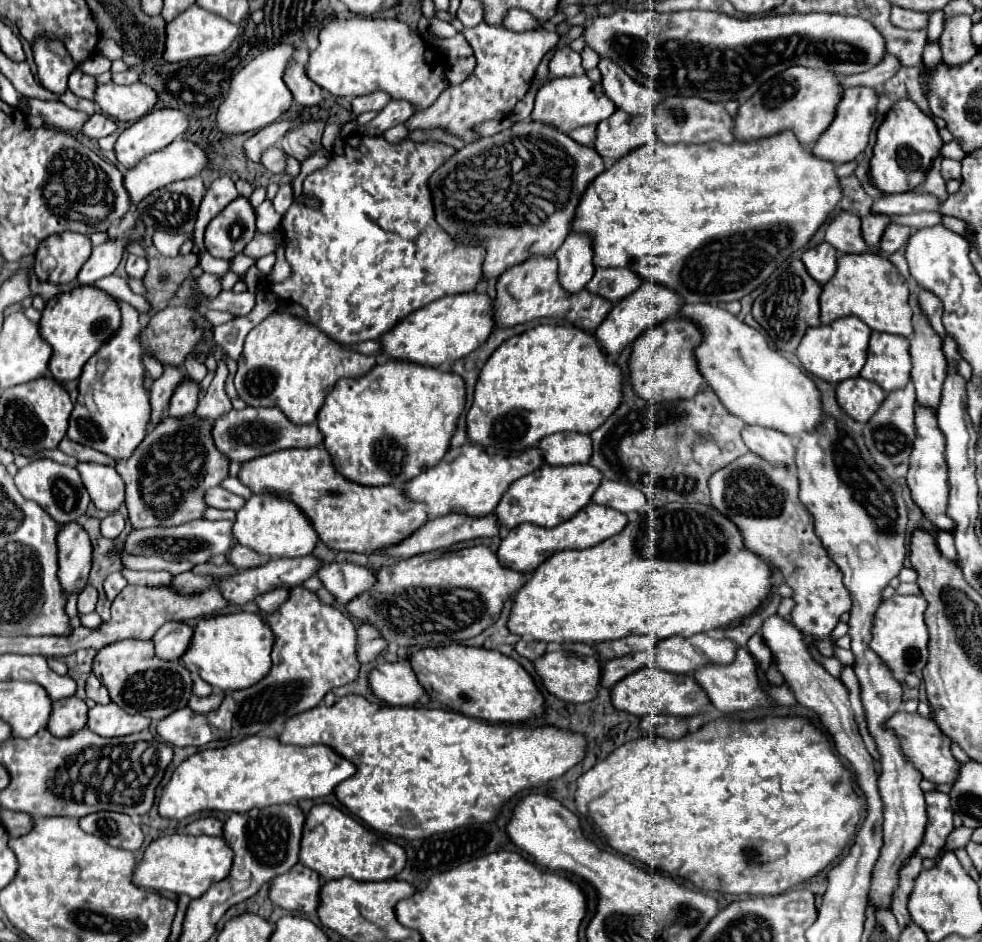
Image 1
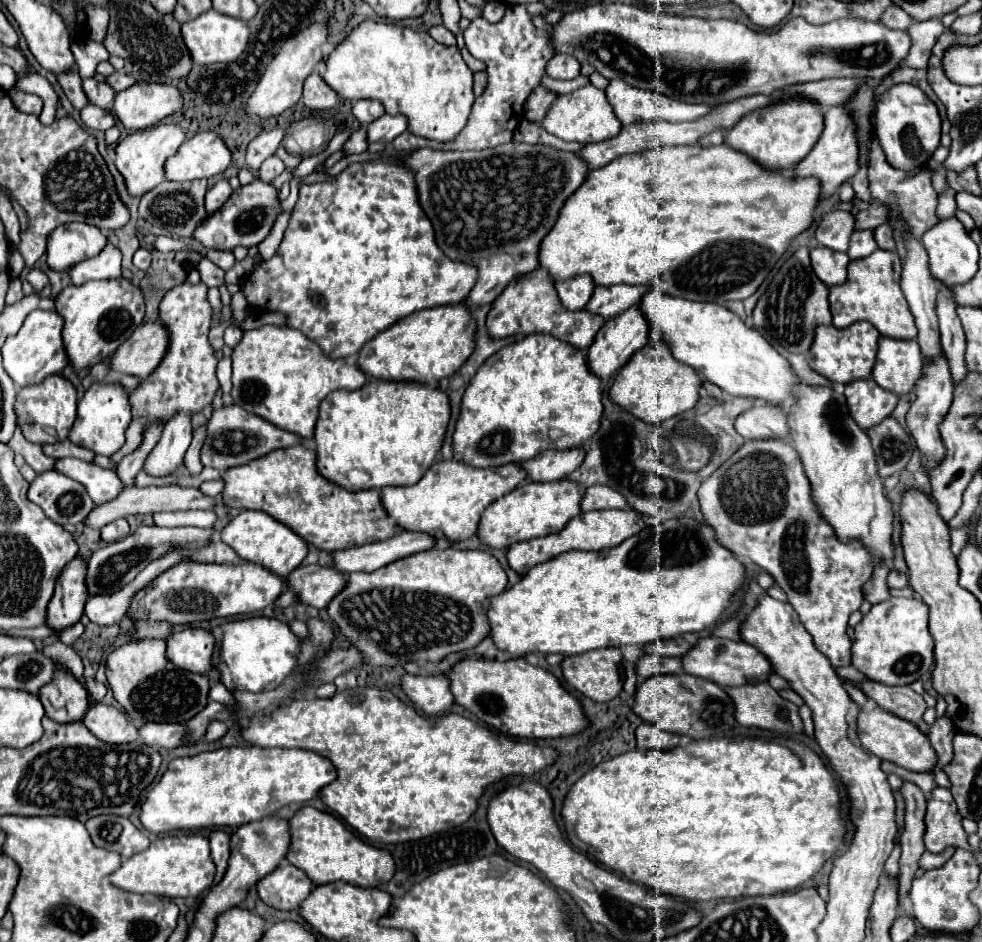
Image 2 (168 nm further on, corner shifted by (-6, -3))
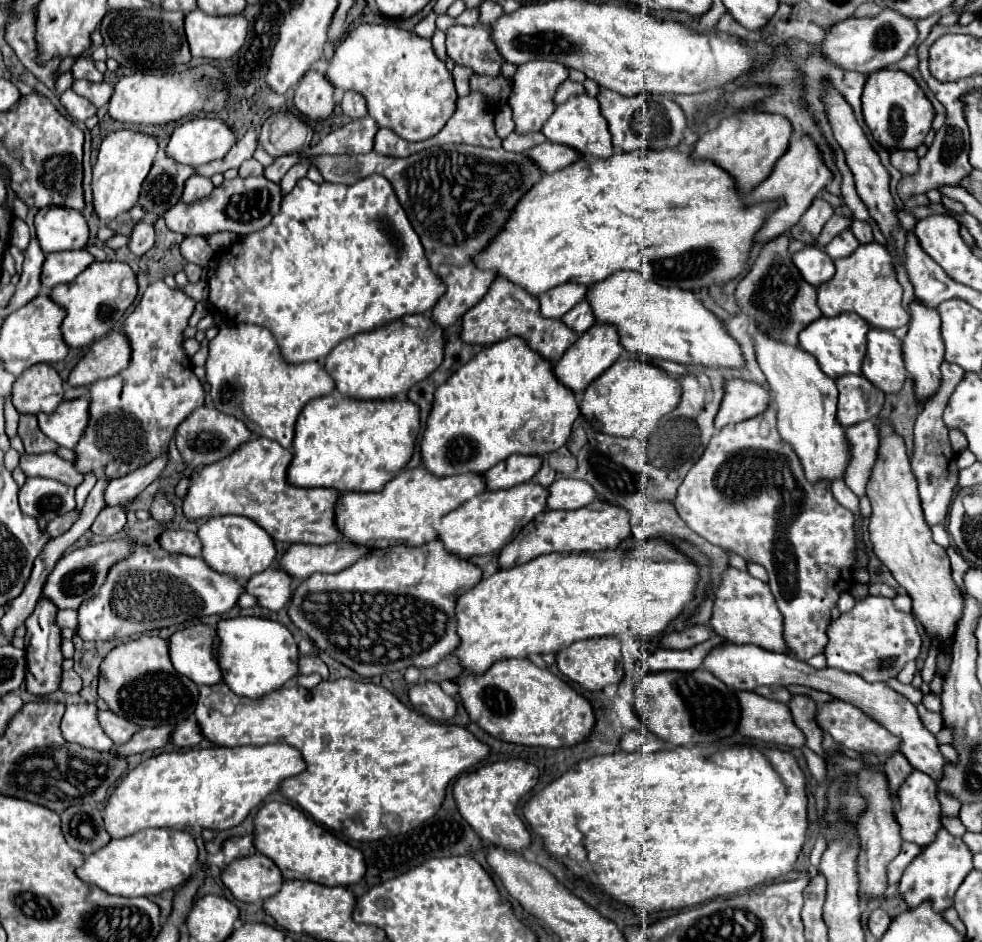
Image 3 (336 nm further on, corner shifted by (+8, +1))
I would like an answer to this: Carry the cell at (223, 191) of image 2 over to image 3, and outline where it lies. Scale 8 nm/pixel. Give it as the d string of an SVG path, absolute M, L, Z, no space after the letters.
M192 175L188 181L186 181L186 187L184 187L184 195L182 195L182 201L184 203L194 203L198 199L204 199L212 193L214 185L208 177L202 177L202 175Z

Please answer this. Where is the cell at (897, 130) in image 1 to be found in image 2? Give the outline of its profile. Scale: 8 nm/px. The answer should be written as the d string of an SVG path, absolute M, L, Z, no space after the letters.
M910 83L892 85L878 97L874 105L874 127L886 159L890 165L900 167L908 173L920 163L922 167L928 165L932 153L940 145L940 123L942 121L938 107L926 97L922 89Z

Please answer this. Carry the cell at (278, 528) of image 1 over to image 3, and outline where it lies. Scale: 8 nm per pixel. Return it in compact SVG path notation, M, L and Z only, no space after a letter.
M218 515L210 517L200 529L198 537L204 545L202 559L220 573L230 573L238 581L246 583L252 575L262 573L276 559L276 543L274 539L254 521L242 515Z

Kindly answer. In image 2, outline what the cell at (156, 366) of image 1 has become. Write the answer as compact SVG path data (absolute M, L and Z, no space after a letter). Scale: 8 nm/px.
M136 418L130 423L125 433L125 444L120 448L119 451L111 456L111 459L115 463L120 463L125 455L131 453L140 445L142 441L144 423L146 423L146 420L144 418Z

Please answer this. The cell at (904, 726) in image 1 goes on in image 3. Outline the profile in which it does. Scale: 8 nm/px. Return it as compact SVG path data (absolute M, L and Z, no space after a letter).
M836 699L836 701L824 703L822 707L818 707L816 723L824 731L828 731L836 743L840 743L846 749L854 749L858 753L870 753L870 755L876 755L882 761L900 751L900 743L902 741L898 741L898 737L894 737L886 727L878 725L872 717L868 717L858 707L854 707L854 705L846 703L846 701L838 701Z

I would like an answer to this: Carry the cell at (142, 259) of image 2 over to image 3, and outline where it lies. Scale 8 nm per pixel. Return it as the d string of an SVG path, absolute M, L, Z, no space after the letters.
M138 223L138 225L134 227L132 239L130 239L130 243L128 243L128 249L130 249L136 257L142 257L152 245L154 245L154 227L148 225L148 223Z

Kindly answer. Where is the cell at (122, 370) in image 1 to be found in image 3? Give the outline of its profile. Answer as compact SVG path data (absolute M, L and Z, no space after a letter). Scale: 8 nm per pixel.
M84 397L62 401L50 415L38 413L38 425L46 437L62 447L74 449L90 421L90 403Z

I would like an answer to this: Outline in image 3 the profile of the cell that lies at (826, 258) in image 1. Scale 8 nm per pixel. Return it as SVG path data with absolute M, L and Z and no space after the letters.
M808 245L802 251L794 253L792 261L800 269L802 277L814 287L830 281L836 273L834 261L824 253L824 249L816 247L816 245Z

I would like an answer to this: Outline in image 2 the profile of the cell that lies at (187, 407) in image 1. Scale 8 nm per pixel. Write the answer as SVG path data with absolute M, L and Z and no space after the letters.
M178 413L164 425L160 441L144 461L144 471L152 477L166 477L176 473L182 467L182 459L186 449L190 447L190 441L192 441L190 415Z

